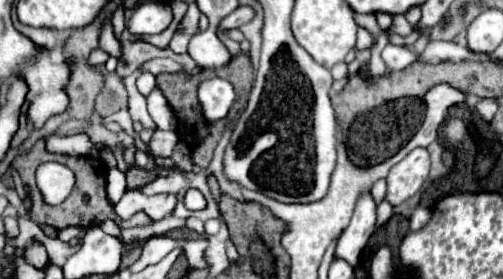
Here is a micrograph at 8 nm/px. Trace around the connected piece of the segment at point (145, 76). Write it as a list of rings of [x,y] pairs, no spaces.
[[[143,72],[143,74],[137,78],[137,90],[147,98],[153,88],[155,88],[155,76],[149,74],[149,72]]]

